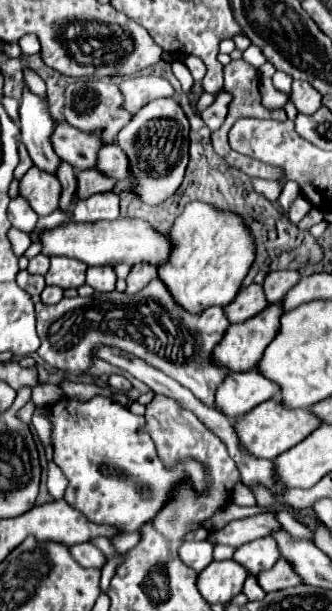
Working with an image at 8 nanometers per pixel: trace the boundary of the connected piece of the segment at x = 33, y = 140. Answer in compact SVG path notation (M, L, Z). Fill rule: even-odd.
M26 87L20 101L20 141L26 145L34 165L50 173L56 171L60 161L50 145L50 133L54 127L56 123L50 115L48 101Z

